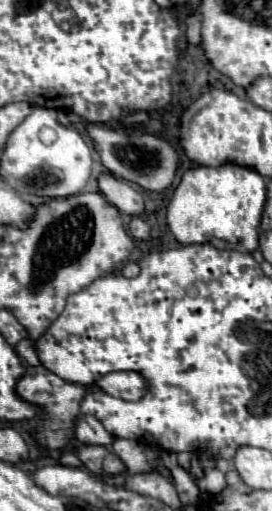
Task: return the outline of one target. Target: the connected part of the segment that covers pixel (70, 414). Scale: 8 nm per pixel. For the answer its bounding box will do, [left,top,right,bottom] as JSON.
[16,367,86,449]

